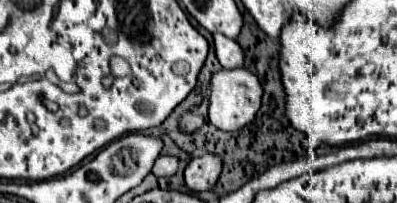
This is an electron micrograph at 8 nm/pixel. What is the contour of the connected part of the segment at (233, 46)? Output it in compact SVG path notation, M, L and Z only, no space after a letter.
M214 33L214 51L216 51L216 57L224 69L242 67L242 63L244 63L240 45L234 39L224 37L222 33Z

